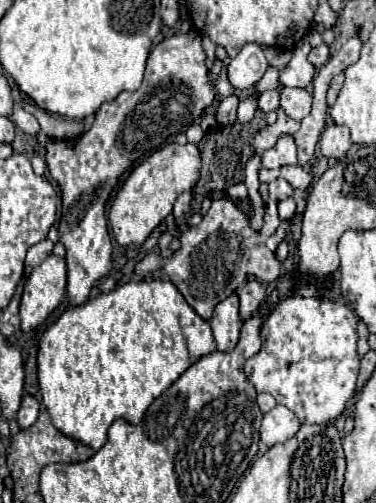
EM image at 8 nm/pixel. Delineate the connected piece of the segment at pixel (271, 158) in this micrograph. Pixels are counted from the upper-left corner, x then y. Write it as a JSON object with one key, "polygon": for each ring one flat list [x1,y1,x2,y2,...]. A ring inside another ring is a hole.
{"polygon":[[283,134,273,148,269,148,267,152,261,154,261,160,263,160,263,168,269,168,269,170,277,170,281,166,295,166,297,164,297,146,291,140,291,136]]}

